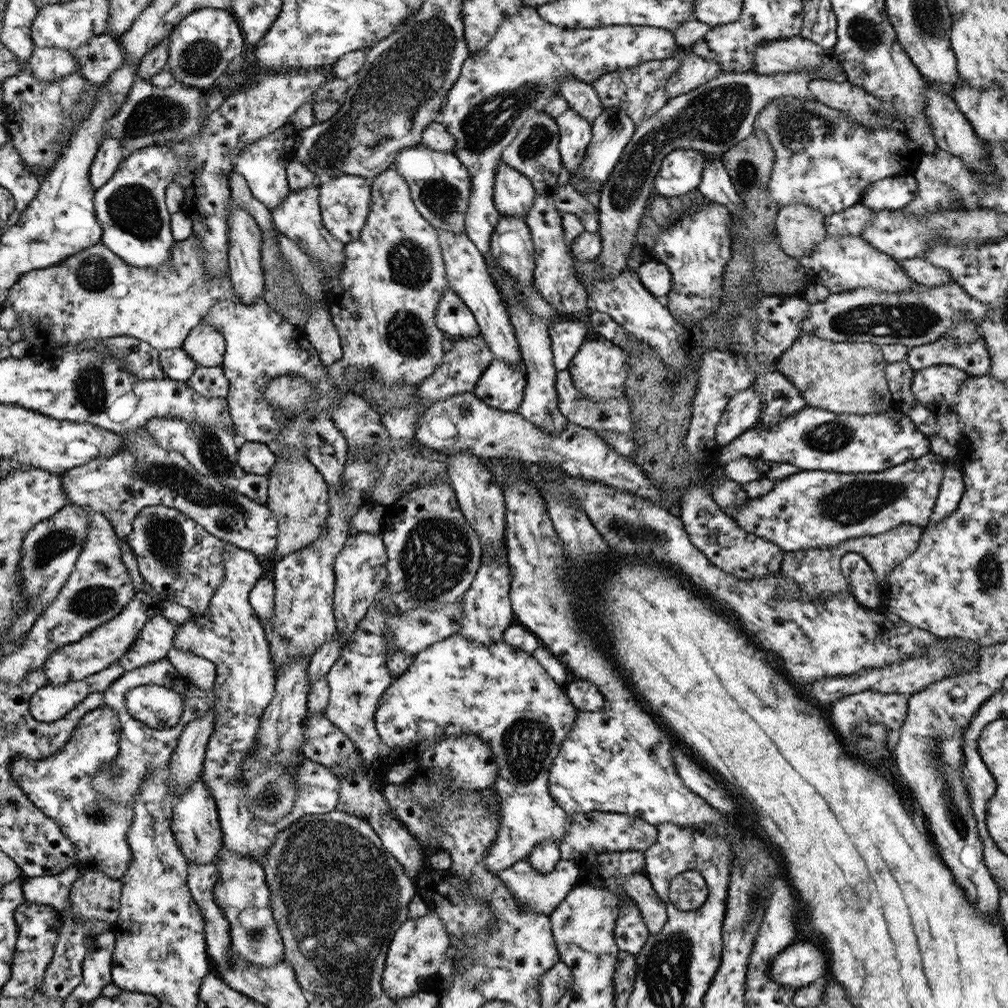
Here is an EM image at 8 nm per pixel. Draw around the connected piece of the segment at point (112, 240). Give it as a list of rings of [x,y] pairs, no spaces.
[[[201,131],[195,132],[175,146],[165,144],[165,146],[147,146],[141,150],[135,150],[124,157],[120,168],[112,175],[112,178],[95,192],[96,216],[102,227],[101,243],[129,265],[156,268],[160,265],[171,264],[171,246],[178,240],[175,240],[174,234],[171,232],[171,214],[164,202],[166,186],[173,182],[173,176],[186,166],[193,149],[191,144],[200,133]]]

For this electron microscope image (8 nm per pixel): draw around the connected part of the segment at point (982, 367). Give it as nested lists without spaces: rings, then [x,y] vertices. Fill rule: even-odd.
[[[980,330],[978,341],[957,344],[954,339],[940,338],[930,344],[911,347],[906,356],[906,363],[914,374],[924,368],[946,364],[960,368],[969,375],[986,375],[992,368],[992,357]]]

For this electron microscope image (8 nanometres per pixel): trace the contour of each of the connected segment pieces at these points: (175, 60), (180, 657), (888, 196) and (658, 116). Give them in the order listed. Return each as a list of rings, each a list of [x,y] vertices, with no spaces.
[[[201,8],[185,16],[170,34],[168,66],[175,80],[184,86],[212,90],[215,80],[224,75],[230,62],[242,54],[244,37],[230,10]]]
[[[175,645],[169,650],[167,659],[179,672],[179,676],[185,677],[200,690],[211,692],[217,675],[213,662],[187,650],[180,650]]]
[[[896,175],[877,180],[863,190],[861,202],[873,211],[893,211],[906,207],[917,195],[913,175]]]
[[[817,70],[776,74],[749,71],[718,75],[684,96],[667,100],[656,114],[638,124],[621,159],[599,192],[597,213],[602,248],[594,261],[601,266],[601,272],[618,276],[627,266],[636,244],[638,224],[655,195],[654,177],[665,155],[672,149],[693,148],[712,156],[721,156],[755,129],[756,117],[774,99],[792,96],[808,101],[808,97],[812,96],[809,84],[816,73]]]

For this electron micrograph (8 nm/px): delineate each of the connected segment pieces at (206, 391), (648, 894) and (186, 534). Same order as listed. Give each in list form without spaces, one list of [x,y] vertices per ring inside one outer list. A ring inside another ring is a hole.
[[[222,366],[198,367],[187,383],[208,398],[226,399],[230,395],[230,380],[224,374]]]
[[[644,874],[630,875],[621,887],[638,906],[649,934],[658,934],[667,920],[666,904],[652,888],[650,879]]]
[[[164,505],[144,507],[133,523],[127,543],[138,557],[139,572],[163,600],[192,609],[194,614],[208,616],[210,602],[223,584],[223,548],[225,541],[212,536],[198,521],[179,509]]]

